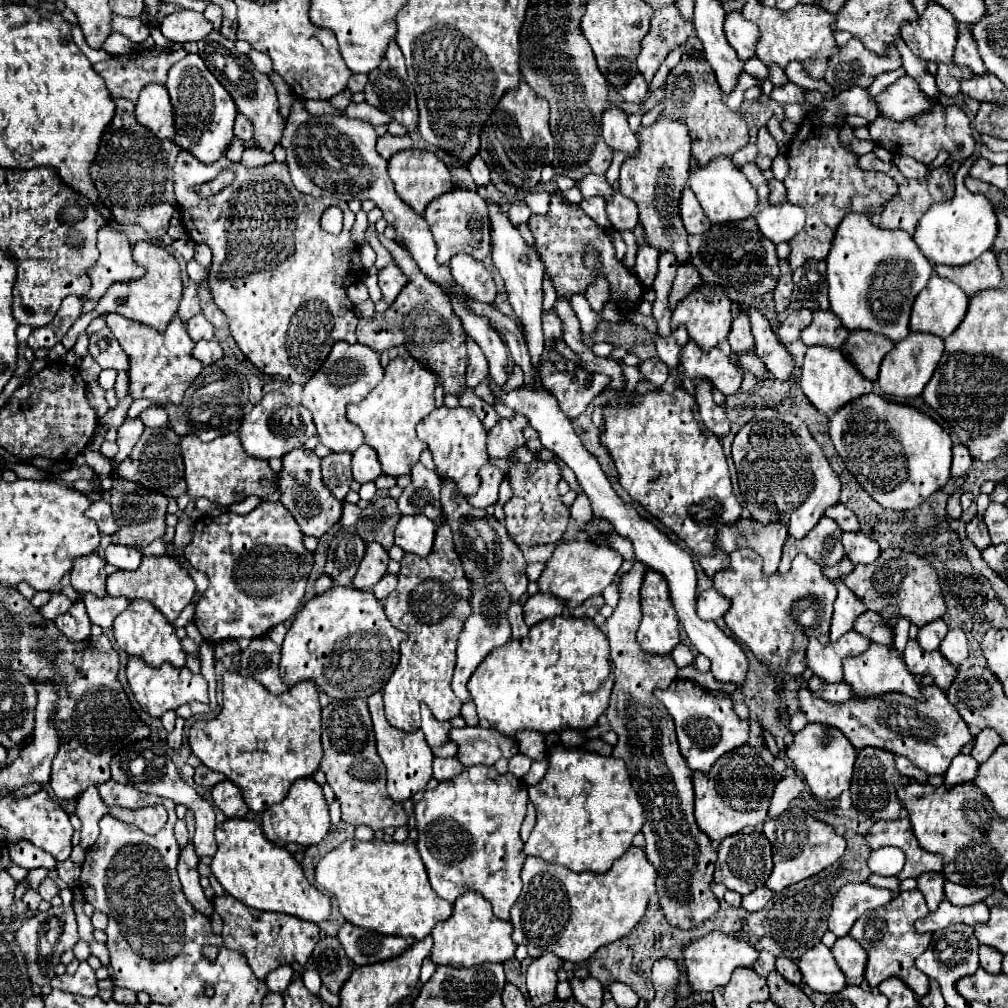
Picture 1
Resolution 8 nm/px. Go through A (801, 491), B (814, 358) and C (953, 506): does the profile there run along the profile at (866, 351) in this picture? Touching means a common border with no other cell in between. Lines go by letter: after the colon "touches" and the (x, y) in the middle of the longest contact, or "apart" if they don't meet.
A: apart
B: touches (855, 367)
C: apart

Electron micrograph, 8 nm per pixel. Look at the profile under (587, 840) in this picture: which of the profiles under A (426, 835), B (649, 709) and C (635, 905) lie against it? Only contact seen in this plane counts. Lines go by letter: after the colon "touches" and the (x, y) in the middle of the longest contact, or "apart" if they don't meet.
A: touches (523, 850)
B: touches (633, 788)
C: touches (578, 871)

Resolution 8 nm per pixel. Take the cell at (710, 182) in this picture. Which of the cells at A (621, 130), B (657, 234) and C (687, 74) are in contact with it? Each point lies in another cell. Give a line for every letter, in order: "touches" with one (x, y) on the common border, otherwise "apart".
A: apart
B: touches (687, 178)
C: touches (715, 158)

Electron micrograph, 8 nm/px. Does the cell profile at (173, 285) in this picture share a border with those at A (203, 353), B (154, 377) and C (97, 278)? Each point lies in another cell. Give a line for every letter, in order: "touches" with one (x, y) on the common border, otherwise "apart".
A: apart
B: touches (139, 321)
C: touches (131, 280)

